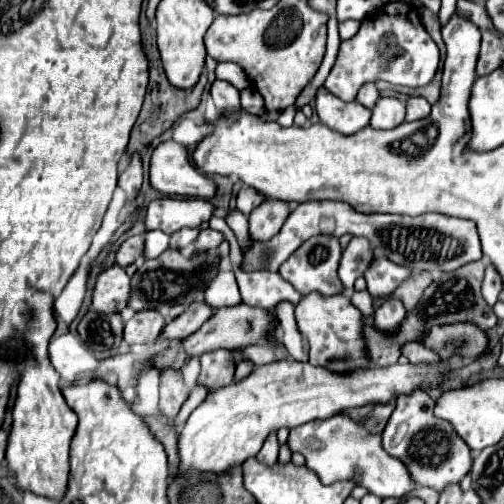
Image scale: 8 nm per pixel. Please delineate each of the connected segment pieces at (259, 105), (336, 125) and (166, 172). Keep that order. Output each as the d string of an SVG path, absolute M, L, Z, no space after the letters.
M251 87L241 89L239 95L241 95L241 105L243 105L245 111L249 111L253 115L263 115L265 113L263 111L263 97L255 89L251 89Z
M325 87L317 89L315 95L315 111L323 125L327 125L333 131L339 131L341 135L353 135L359 129L369 125L371 109L363 107L361 103L345 103L339 97L333 97Z
M163 141L151 155L151 187L169 197L211 199L215 183L201 175L189 161L187 149L175 141Z

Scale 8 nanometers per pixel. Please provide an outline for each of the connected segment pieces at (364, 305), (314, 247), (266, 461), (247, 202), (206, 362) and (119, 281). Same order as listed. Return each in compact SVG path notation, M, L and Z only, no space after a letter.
M363 289L363 291L353 291L353 295L351 295L351 303L363 313L363 315L371 315L373 313L373 297L371 297L371 293L367 291L367 289Z
M315 235L311 239L307 239L281 267L279 267L279 275L289 281L301 295L311 293L311 291L319 291L321 295L335 295L343 291L343 285L337 277L337 267L339 267L339 259L341 259L341 245L337 237L329 237L329 235Z
M271 433L255 459L261 461L263 465L275 465L277 463L277 451L279 451L279 443L277 443L275 433Z
M243 187L236 195L236 207L247 216L263 201L265 201L265 197L251 187Z
M219 349L213 353L205 353L201 355L201 373L197 385L205 387L211 393L233 383L233 373L235 373L235 357L231 351Z
M113 265L97 275L93 287L91 309L97 313L117 313L123 311L129 299L129 277L123 267Z

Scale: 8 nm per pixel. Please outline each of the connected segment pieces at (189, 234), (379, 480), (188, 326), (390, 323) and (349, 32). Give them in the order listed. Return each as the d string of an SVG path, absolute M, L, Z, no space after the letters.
M181 229L179 231L179 239L177 239L177 243L173 247L175 249L185 249L187 245L193 243L193 239L197 237L197 233L199 233L199 229Z
M335 415L325 421L309 421L291 429L287 445L291 451L299 451L305 457L307 467L315 471L325 485L351 481L355 487L365 487L377 497L405 497L411 489L415 489L405 465L383 449L381 433L369 433L365 425L347 415Z
M191 303L185 313L181 313L179 317L175 317L173 321L169 321L165 325L165 329L161 331L159 337L167 339L167 341L185 339L191 333L195 333L211 315L213 315L213 309L209 305L205 305L205 303Z
M387 300L374 314L375 327L381 331L392 333L405 319L405 307L401 301Z
M353 19L339 23L339 35L341 35L341 41L351 39L351 37L359 31L359 25L361 25L361 23L359 23L359 21L353 21Z

